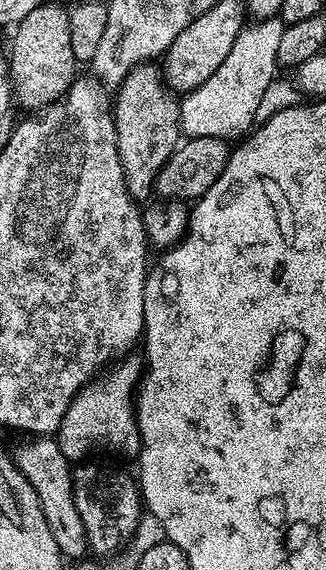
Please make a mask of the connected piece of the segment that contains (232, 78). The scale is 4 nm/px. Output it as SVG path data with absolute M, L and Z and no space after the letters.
M275 17L251 22L241 29L225 62L201 87L181 98L180 123L185 136L233 139L255 126L259 101L278 73L277 53L284 26L284 22Z

